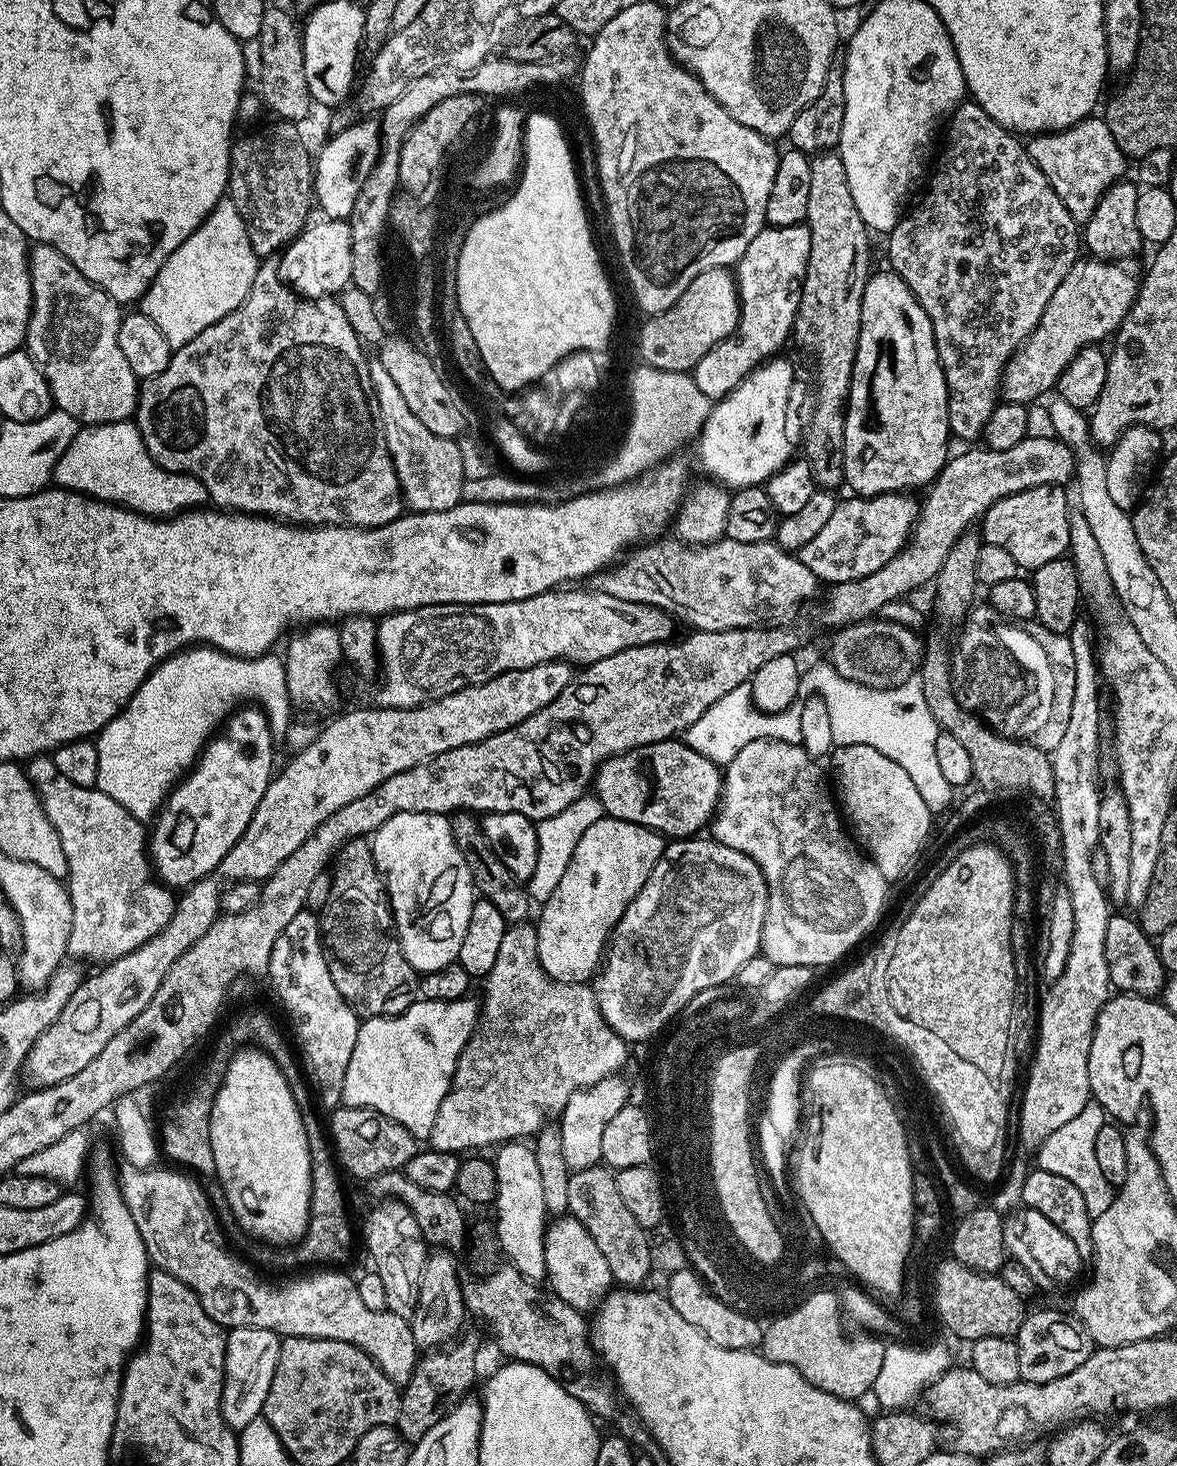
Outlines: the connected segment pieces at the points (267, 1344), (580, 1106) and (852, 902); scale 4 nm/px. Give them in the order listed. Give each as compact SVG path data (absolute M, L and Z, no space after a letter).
M258 1326L233 1328L227 1333L220 1413L229 1428L245 1428L262 1415L266 1394L270 1394L270 1382L274 1382L274 1370L278 1370L280 1341L274 1330L262 1330Z
M623 1075L607 1076L602 1082L598 1082L589 1088L579 1088L566 1102L563 1112L558 1117L558 1127L562 1134L562 1155L566 1157L566 1166L572 1172L577 1172L583 1168L594 1168L601 1163L600 1155L602 1154L602 1130L606 1130L606 1122L618 1114L625 1104L629 1103L628 1084L623 1080Z
M791 740L746 742L746 746L742 746L742 750L738 750L738 754L734 754L734 758L727 761L726 767L723 769L724 788L720 791L720 806L716 809L716 814L713 816L710 825L711 839L718 841L719 844L730 846L739 852L745 852L747 856L754 858L754 862L766 878L768 916L764 919L764 925L762 926L760 952L775 966L810 966L813 970L820 970L823 964L838 963L879 922L880 915L884 912L884 899L887 898L888 888L890 888L889 881L882 878L882 870L878 870L875 862L861 851L857 841L850 835L849 829L842 819L841 809L834 799L829 777L826 772L826 777L824 777L823 770L816 764L819 764L817 757L811 756L799 742Z

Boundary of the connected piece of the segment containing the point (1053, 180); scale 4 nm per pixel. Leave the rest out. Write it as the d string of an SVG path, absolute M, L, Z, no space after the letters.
M1093 114L1078 121L1061 132L1042 132L1031 137L1026 147L1028 156L1046 174L1046 182L1054 186L1054 194L1062 198L1066 210L1076 219L1077 225L1084 225L1094 214L1100 199L1111 184L1125 175L1124 167L1130 164L1129 157L1114 142L1108 120Z

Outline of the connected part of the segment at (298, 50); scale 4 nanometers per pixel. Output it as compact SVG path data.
M265 7L262 14L262 30L258 37L260 42L260 89L258 95L263 107L273 112L273 117L289 122L301 122L314 108L314 101L304 69L304 38L301 25L284 8Z

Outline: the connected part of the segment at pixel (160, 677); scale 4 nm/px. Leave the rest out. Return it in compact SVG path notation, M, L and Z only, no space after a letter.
M189 646L173 651L156 665L144 679L142 686L138 686L135 694L129 696L128 705L95 737L94 743L98 750L96 787L110 794L114 802L126 806L126 810L130 810L134 818L141 822L151 821L177 781L196 763L205 744L213 739L214 733L232 715L234 709L245 702L259 705L268 717L273 737L287 737L288 725L294 719L294 705L288 696L286 670L279 655L276 657L276 654L265 654L251 658L231 656L207 646Z

